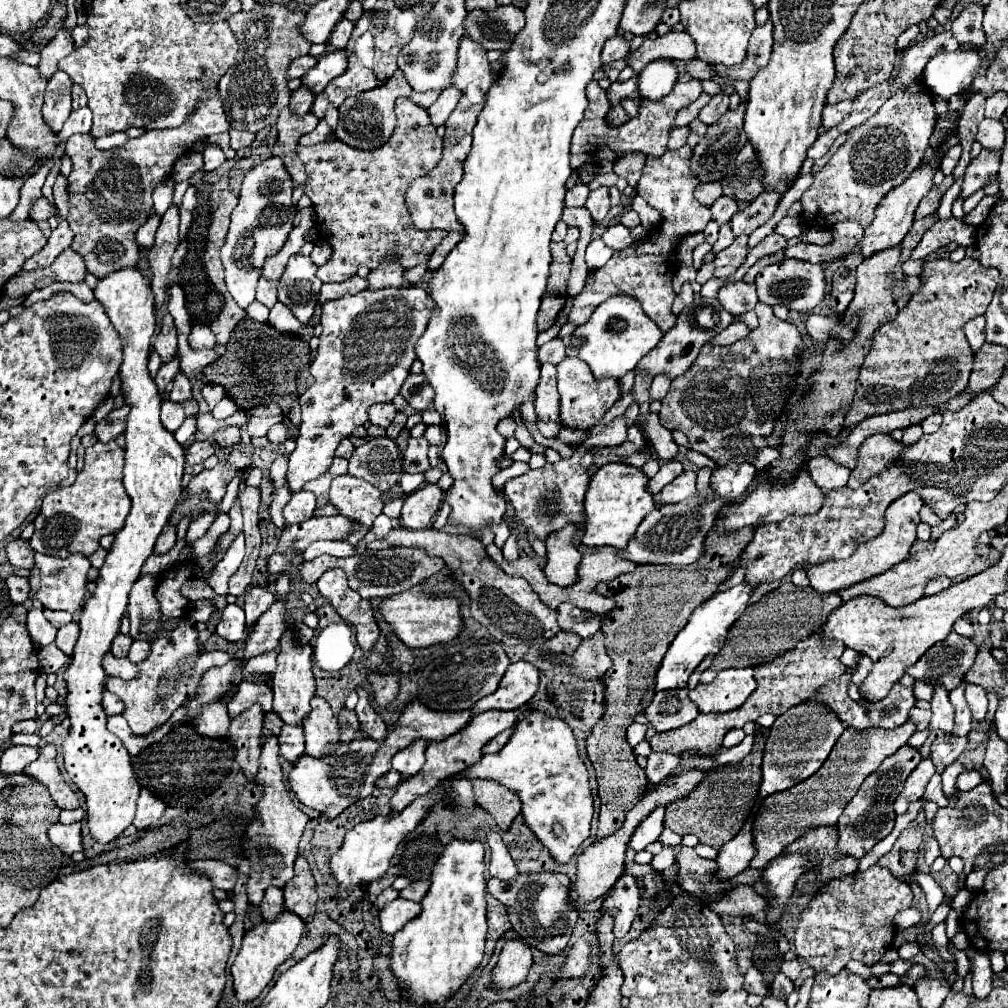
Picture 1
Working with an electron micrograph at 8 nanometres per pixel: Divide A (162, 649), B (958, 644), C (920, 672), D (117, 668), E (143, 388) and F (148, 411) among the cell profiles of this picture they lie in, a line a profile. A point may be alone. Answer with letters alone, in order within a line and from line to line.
A
B C
D
E F

